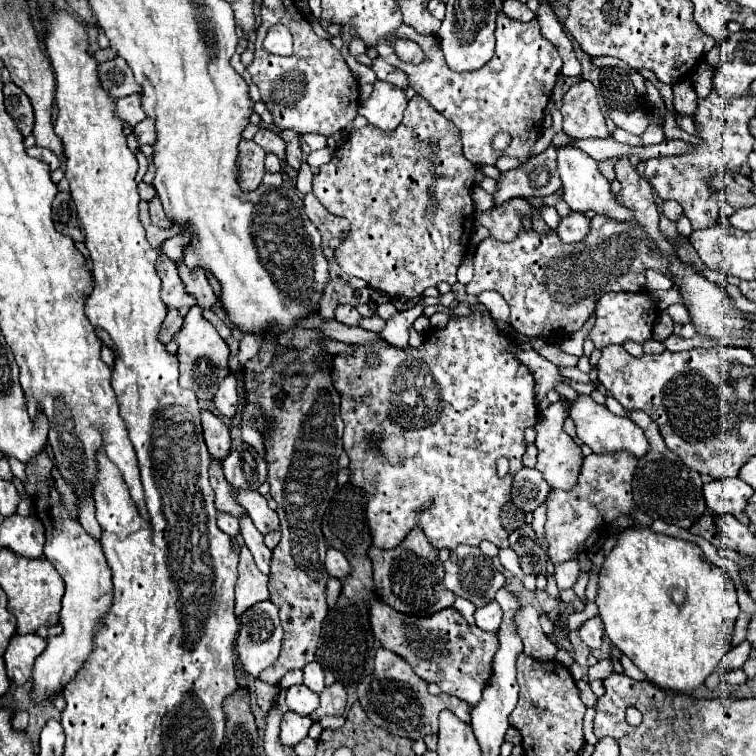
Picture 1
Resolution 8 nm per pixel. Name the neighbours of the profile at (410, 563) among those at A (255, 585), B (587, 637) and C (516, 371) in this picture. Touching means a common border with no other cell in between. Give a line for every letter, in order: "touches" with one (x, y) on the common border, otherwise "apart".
A: apart
B: apart
C: touches (405, 538)

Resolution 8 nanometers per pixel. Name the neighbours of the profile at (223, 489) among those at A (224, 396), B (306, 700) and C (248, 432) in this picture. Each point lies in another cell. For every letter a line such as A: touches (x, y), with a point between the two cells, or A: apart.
A: apart
B: apart
C: apart

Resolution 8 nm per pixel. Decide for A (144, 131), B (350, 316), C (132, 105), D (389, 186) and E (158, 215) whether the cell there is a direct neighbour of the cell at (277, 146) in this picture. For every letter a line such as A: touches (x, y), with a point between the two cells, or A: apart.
A: apart
B: apart
C: apart
D: apart
E: apart

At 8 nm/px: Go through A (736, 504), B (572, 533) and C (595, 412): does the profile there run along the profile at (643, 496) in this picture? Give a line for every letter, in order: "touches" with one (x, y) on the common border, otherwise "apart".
A: touches (703, 496)
B: touches (631, 483)
C: touches (643, 433)

